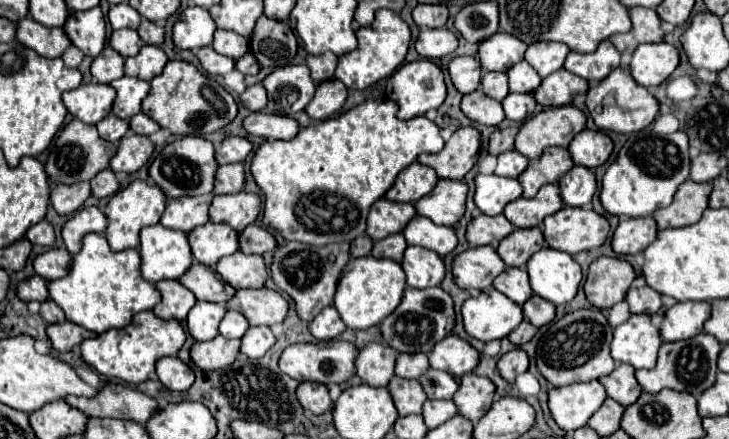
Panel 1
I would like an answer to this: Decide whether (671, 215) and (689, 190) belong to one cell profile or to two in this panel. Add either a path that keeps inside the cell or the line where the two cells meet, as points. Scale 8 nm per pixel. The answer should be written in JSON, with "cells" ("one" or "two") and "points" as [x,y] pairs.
{"cells":"one","points":[[681,204]]}

